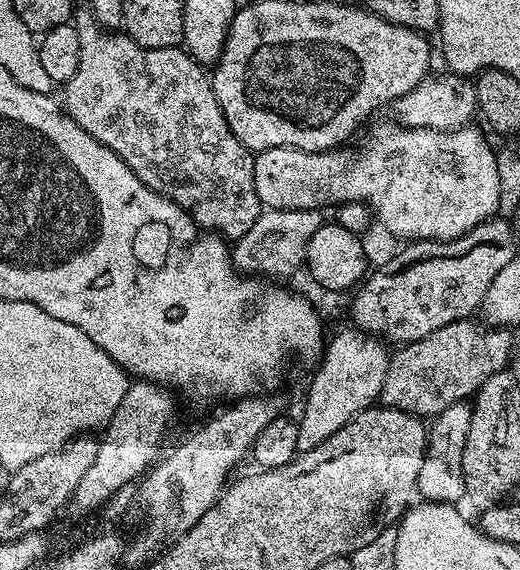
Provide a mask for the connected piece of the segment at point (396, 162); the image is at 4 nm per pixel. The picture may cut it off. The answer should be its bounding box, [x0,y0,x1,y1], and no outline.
[253,123,501,241]

